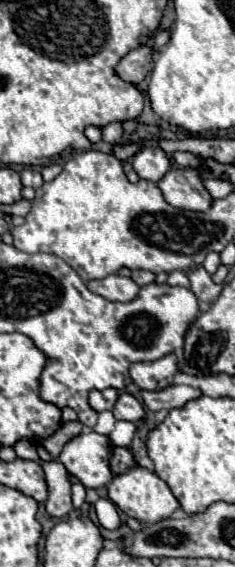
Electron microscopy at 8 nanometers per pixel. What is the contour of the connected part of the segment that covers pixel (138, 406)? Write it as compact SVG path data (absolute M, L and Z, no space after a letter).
M121 392L117 398L117 404L113 406L113 416L117 420L139 422L145 416L145 408L135 396L131 396L129 392Z

